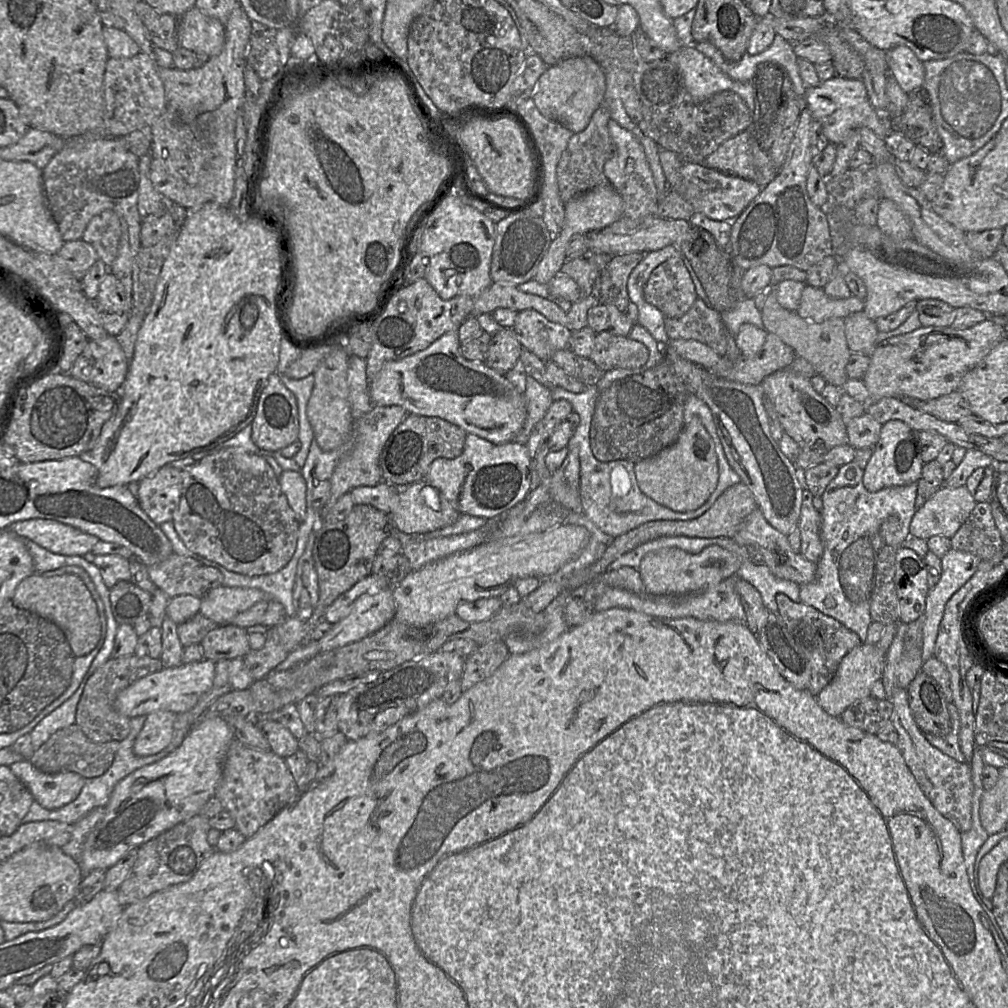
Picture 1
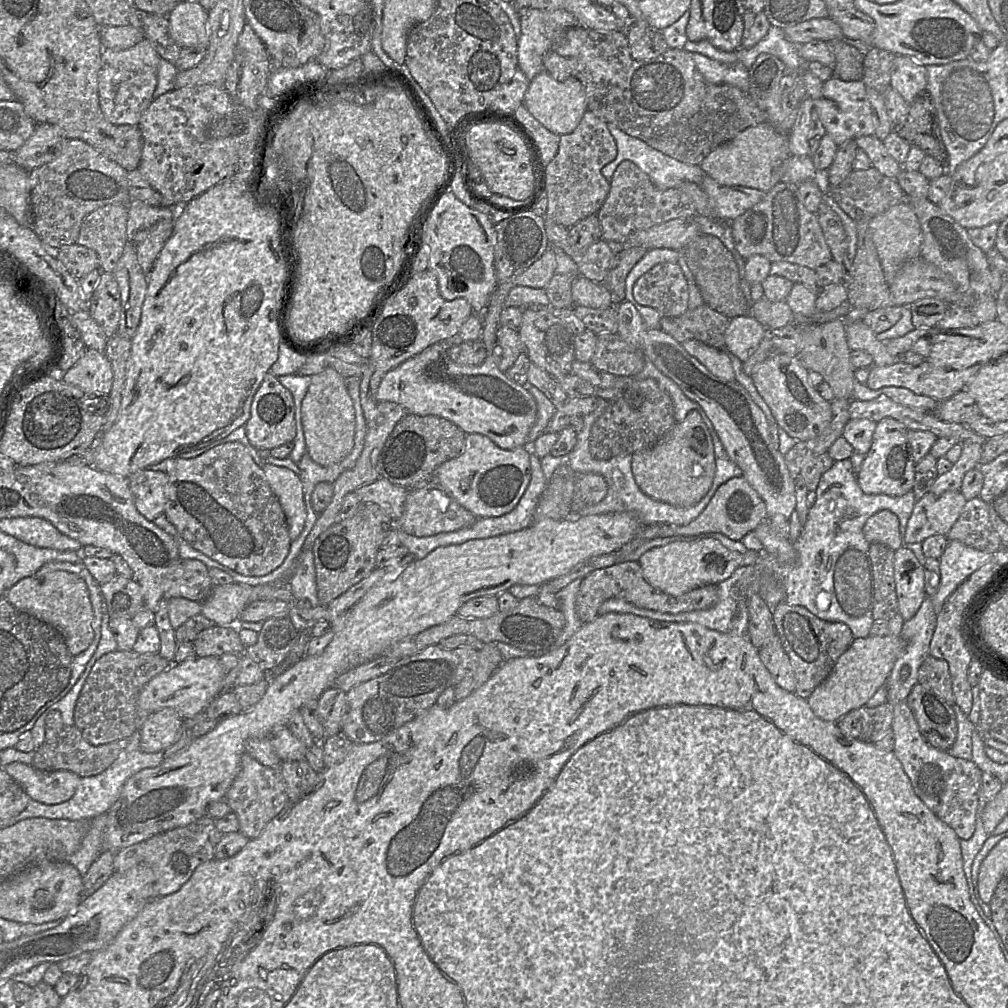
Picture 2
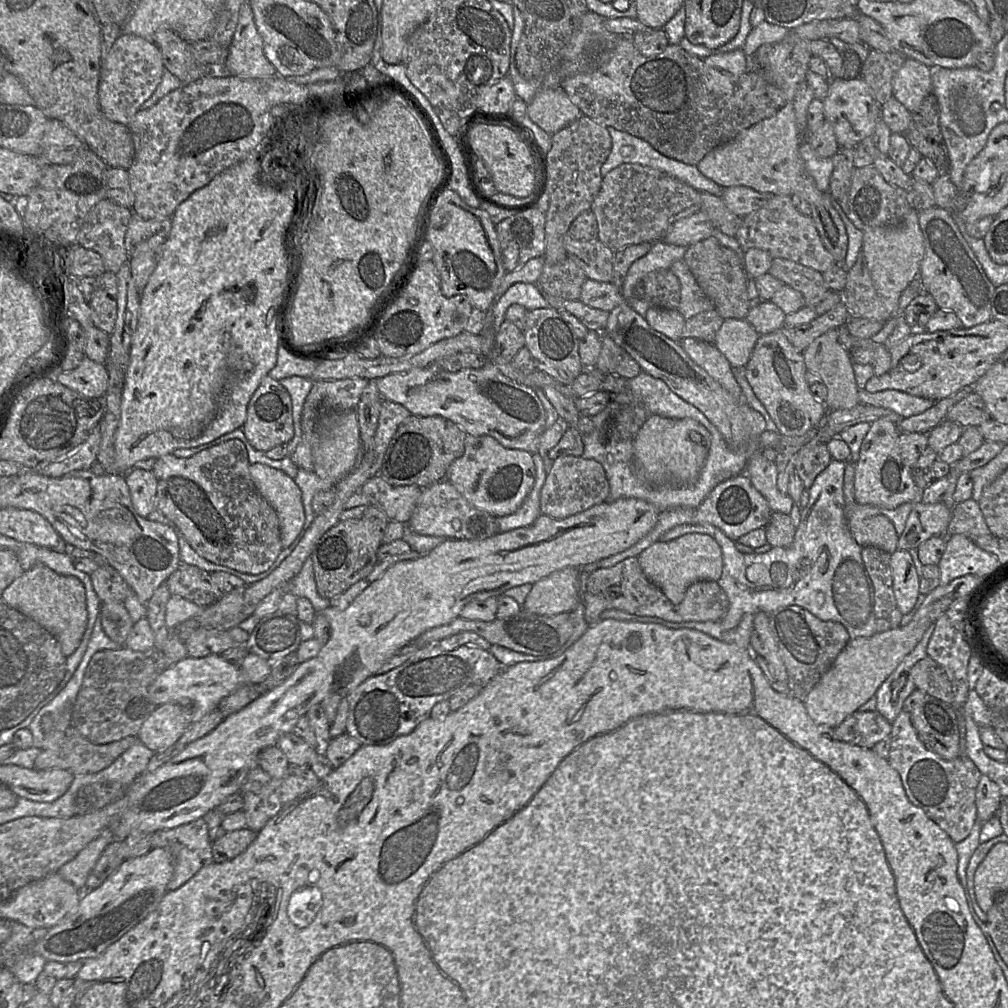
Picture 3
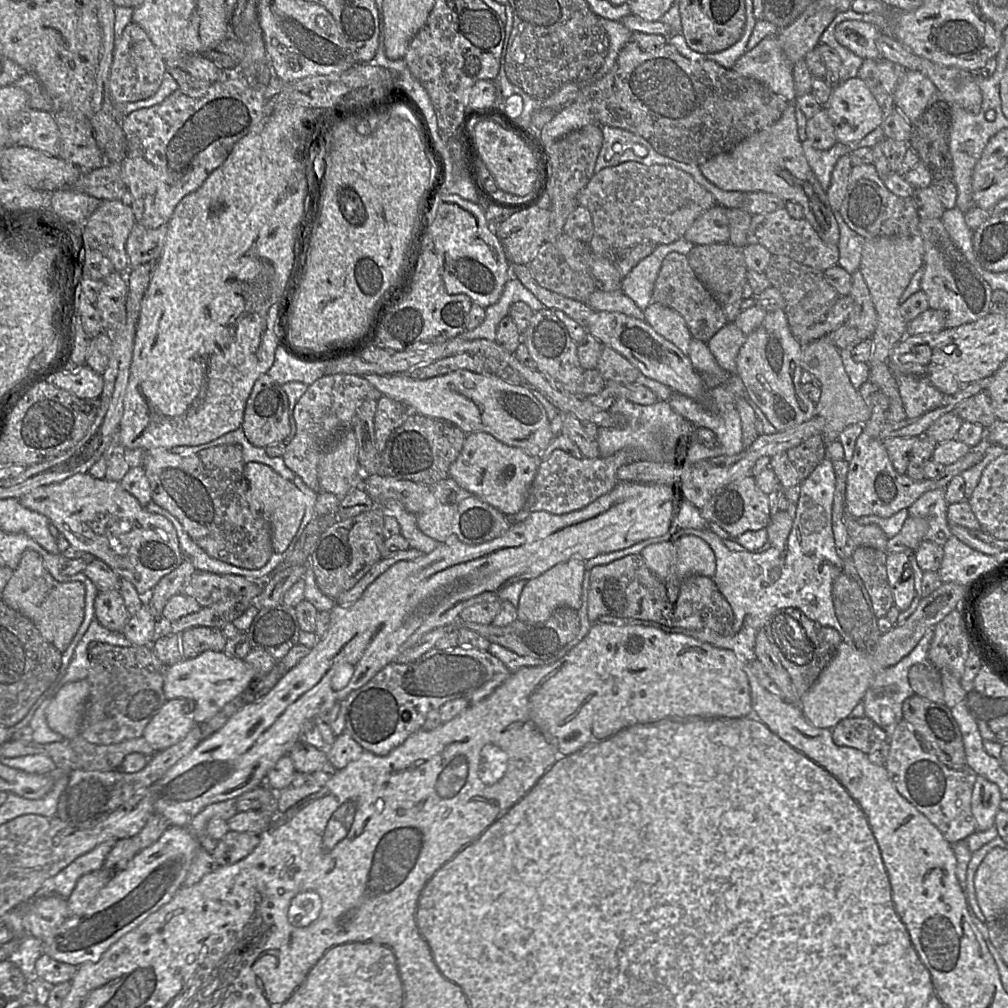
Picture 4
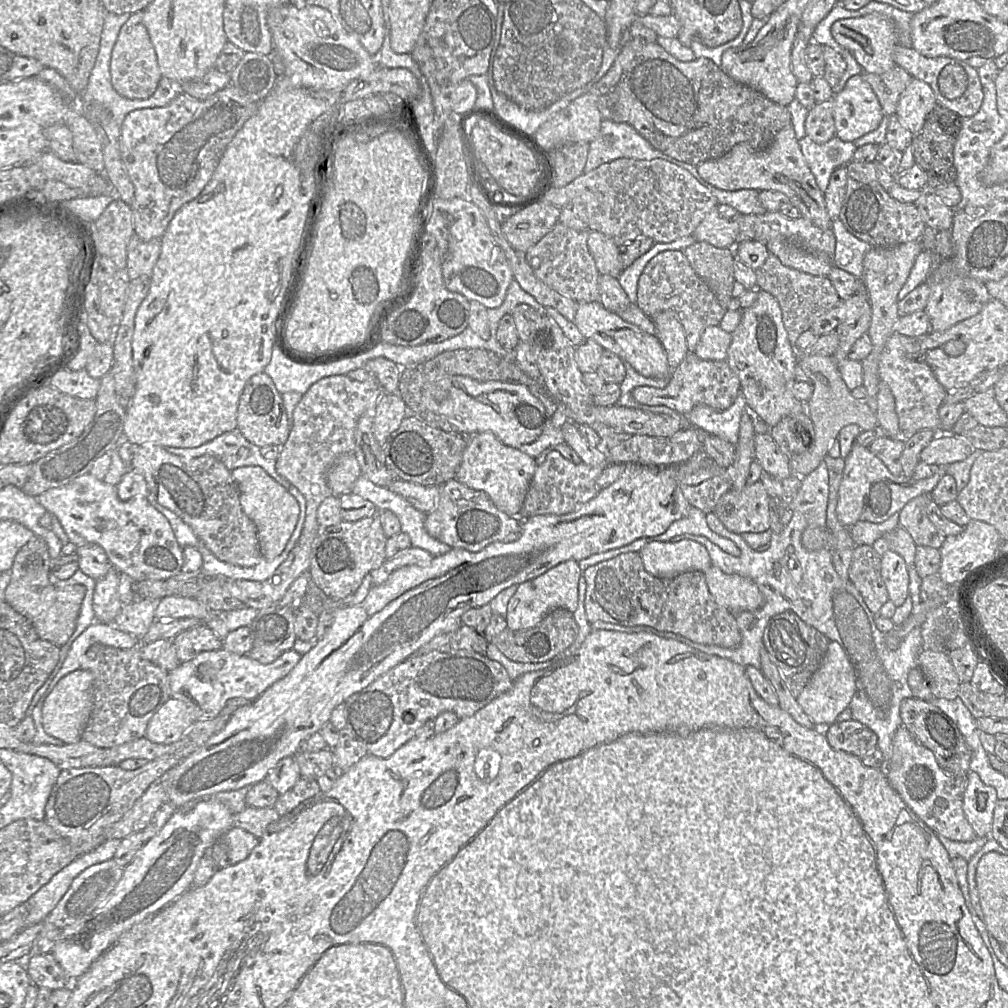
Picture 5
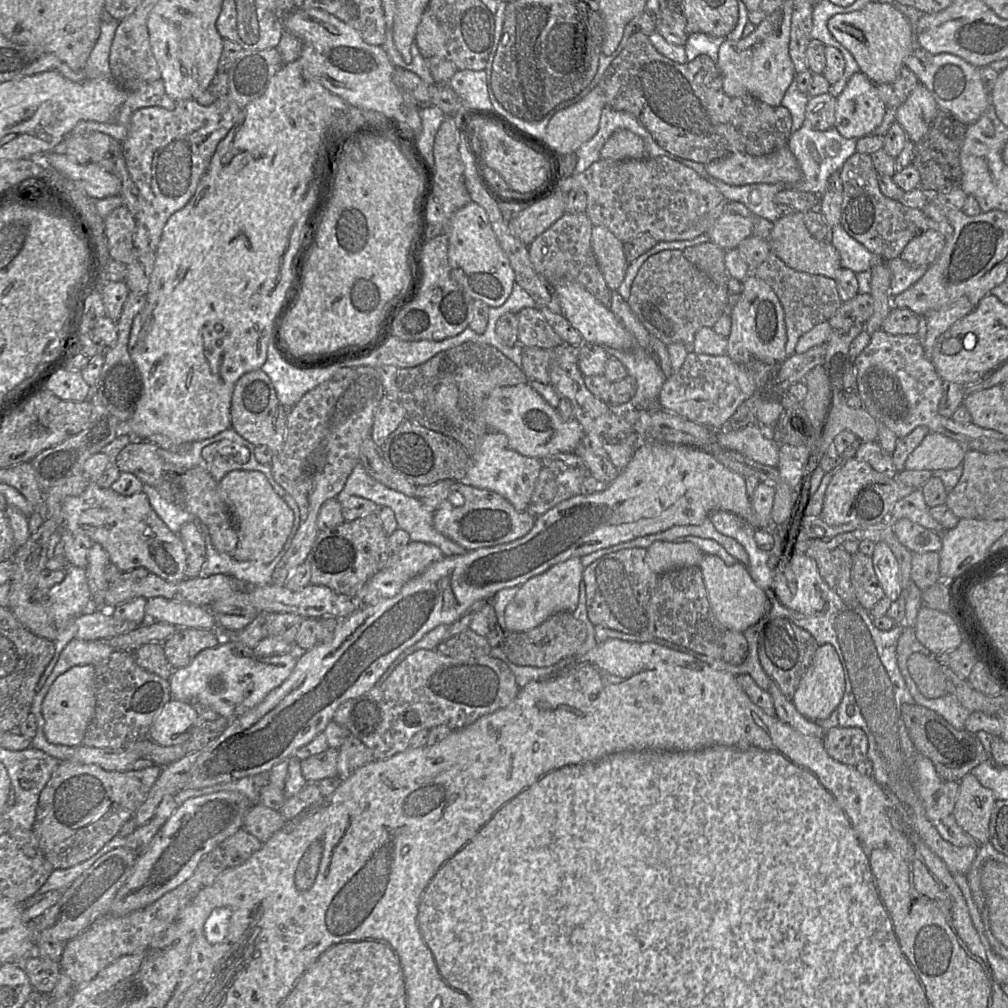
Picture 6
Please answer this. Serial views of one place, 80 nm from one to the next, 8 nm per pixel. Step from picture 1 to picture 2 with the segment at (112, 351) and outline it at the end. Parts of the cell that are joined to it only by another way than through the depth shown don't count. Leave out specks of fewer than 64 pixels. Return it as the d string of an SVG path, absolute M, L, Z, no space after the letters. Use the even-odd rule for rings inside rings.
M89 348L73 367L58 376L64 383L94 395L109 395L113 384L113 370L106 354Z

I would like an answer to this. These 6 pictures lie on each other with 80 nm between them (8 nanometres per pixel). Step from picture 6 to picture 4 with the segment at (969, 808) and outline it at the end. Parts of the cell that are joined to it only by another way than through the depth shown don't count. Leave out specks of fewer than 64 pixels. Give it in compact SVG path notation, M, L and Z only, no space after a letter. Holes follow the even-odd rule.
M977 775L971 797L971 810L976 821L976 830L986 831L995 825L1001 800L998 785Z

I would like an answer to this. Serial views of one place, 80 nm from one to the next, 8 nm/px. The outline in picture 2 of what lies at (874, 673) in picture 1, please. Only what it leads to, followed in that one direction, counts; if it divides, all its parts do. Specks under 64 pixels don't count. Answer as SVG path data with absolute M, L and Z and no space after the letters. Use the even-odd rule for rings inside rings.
M867 636L854 639L838 658L829 676L807 698L814 714L824 721L837 722L848 712L864 706L881 686L885 686L904 648L905 641L900 636Z

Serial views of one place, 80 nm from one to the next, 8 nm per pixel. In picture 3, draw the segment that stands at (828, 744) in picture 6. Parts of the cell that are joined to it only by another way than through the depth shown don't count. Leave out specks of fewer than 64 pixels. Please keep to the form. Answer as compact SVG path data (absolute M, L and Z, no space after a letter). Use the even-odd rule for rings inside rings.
M856 711L834 728L838 740L872 749L891 733L890 723L878 711Z

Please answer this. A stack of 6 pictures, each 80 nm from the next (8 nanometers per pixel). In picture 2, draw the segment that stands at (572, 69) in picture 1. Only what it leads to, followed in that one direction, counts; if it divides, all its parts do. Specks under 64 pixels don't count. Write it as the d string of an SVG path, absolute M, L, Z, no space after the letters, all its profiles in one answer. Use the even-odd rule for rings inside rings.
M546 70L541 71L531 80L523 105L544 127L558 135L573 132L588 111L586 89L577 78L570 77L558 81Z

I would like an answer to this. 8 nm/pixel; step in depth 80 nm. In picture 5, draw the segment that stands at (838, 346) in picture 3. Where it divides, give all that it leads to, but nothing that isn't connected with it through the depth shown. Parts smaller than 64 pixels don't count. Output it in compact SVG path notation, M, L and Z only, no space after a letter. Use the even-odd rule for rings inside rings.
M803 353L799 358L799 369L810 379L813 387L813 393L805 403L805 411L814 426L815 443L809 451L788 458L792 475L804 477L815 470L828 456L829 447L837 439L841 429L854 424L859 426L862 431L871 430L877 426L877 418L867 403L861 402L852 396L852 391L848 389L843 381L838 362L833 356Z

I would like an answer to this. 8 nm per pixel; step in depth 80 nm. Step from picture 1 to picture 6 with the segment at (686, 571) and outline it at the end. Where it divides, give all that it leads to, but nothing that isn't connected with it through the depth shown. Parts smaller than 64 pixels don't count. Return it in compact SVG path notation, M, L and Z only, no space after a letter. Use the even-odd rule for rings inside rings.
M655 541L646 549L645 561L655 573L699 566L704 553L693 543Z

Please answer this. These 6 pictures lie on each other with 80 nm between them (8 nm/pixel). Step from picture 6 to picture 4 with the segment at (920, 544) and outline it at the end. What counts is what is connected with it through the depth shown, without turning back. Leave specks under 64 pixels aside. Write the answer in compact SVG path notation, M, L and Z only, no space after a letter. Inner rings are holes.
M938 488L923 493L907 508L910 517L922 517L928 521L925 540L943 546L952 535L947 519L947 506L945 488Z

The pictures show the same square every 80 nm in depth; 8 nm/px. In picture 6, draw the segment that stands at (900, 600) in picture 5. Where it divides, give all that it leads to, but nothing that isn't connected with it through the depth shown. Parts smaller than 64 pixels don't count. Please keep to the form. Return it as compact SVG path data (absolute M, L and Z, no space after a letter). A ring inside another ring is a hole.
M884 542L876 543L871 557L885 596L892 602L896 601L902 592L899 565L896 557Z

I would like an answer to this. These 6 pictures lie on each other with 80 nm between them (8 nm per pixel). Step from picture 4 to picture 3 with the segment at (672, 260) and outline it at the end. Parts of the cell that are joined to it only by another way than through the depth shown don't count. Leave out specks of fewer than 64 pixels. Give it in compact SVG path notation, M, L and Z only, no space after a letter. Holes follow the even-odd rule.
M684 260L675 261L669 269L680 282L680 303L677 310L685 320L714 310L713 303L702 291Z

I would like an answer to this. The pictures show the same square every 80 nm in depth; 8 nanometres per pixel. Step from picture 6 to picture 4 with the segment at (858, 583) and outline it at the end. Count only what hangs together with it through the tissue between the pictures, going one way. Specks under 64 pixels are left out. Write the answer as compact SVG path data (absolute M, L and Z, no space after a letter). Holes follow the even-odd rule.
M858 546L852 559L858 575L870 596L877 618L886 616L894 605L894 598L888 583L886 551L868 546Z

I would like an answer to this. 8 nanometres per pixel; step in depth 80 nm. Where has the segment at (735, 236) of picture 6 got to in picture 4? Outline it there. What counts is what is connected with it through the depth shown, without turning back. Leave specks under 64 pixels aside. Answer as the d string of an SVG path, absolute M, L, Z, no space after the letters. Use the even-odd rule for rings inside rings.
M715 204L703 212L683 236L693 244L727 243L730 238L726 208Z

